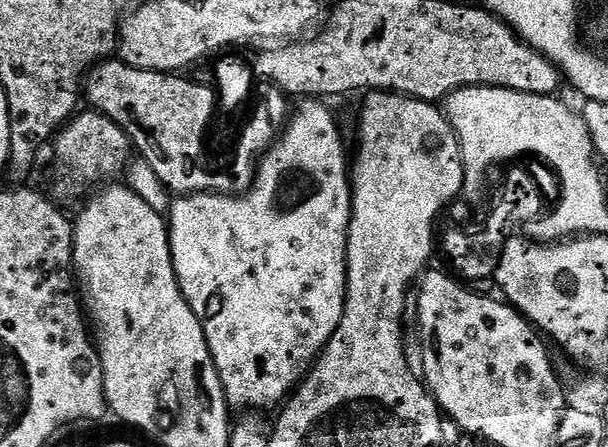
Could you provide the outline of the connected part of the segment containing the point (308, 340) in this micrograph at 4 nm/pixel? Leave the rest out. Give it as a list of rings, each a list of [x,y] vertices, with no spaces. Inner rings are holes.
[[[315,98],[302,101],[299,109],[290,113],[285,127],[277,139],[259,157],[248,190],[244,196],[218,196],[218,191],[194,192],[191,196],[176,195],[170,201],[166,213],[167,241],[171,243],[171,262],[175,267],[175,277],[179,283],[185,302],[197,314],[203,327],[209,354],[215,363],[223,393],[232,409],[267,410],[275,403],[286,401],[294,393],[303,377],[311,371],[312,361],[322,353],[337,330],[343,317],[343,307],[347,301],[347,227],[351,225],[351,191],[349,189],[349,156],[343,153],[343,142],[339,130],[331,118],[326,103]]]

